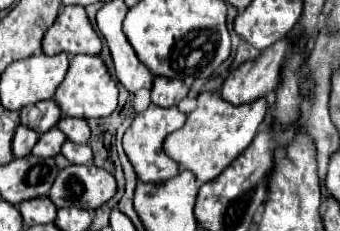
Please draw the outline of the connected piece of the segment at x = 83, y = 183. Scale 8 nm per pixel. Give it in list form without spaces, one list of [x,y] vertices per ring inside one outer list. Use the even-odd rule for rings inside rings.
[[[70,165],[62,169],[50,189],[56,207],[80,207],[94,211],[116,193],[116,179],[96,165]]]

